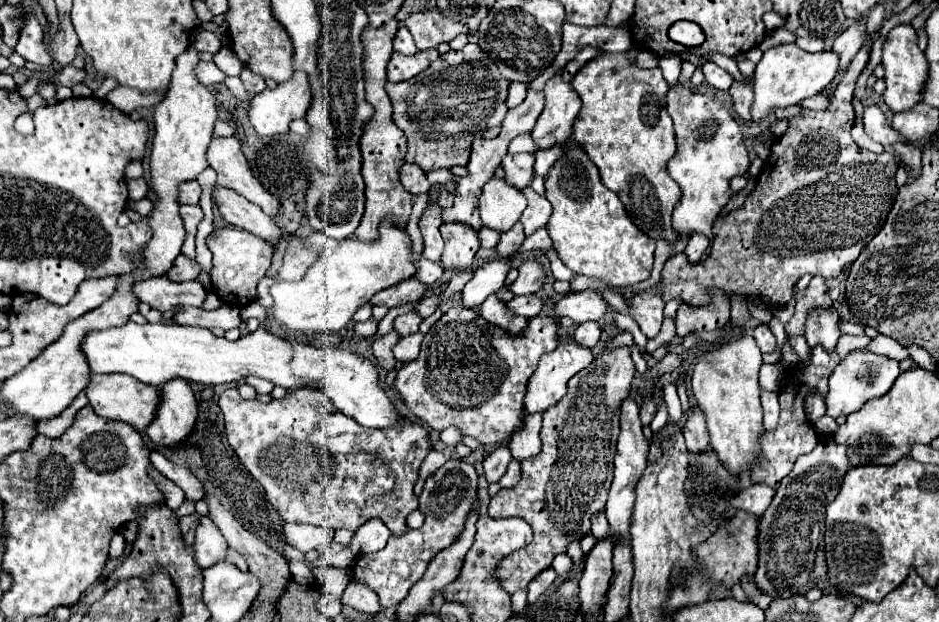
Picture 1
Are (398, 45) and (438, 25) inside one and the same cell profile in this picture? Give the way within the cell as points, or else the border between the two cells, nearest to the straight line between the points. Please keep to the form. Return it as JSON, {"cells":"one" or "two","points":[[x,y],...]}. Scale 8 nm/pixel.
{"cells":"two","points":[[404,24],[407,26],[407,29],[411,32],[411,35],[413,35],[414,42],[418,50]]}

